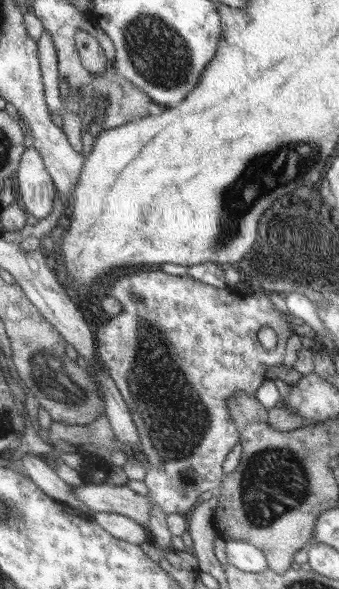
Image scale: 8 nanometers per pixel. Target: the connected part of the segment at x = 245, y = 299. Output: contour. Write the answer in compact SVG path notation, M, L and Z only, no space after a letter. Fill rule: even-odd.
M156 270L150 272L137 271L132 274L125 274L124 276L118 276L118 279L113 282L113 286L109 286L108 296L113 296L118 302L123 305L123 312L117 314L111 320L110 326L97 328L96 336L96 353L98 359L102 362L102 365L106 368L113 377L115 385L120 390L124 401L127 403L133 422L137 428L137 434L139 434L139 446L140 456L144 459L145 463L149 466L146 469L144 483L149 489L149 496L141 496L133 492L127 485L115 486L111 484L93 484L84 482L83 485L73 486L71 490L73 494L87 504L86 506L93 511L97 512L111 512L112 514L121 514L121 516L127 516L131 520L135 520L140 525L145 525L149 522L150 510L152 506L159 506L166 515L181 514L185 515L185 512L189 512L195 502L199 498L185 498L185 496L199 496L207 490L215 490L219 488L219 484L223 482L223 462L225 462L225 456L229 454L229 450L235 446L237 442L237 430L235 430L235 420L230 414L230 398L231 395L237 391L245 391L247 393L253 393L257 391L257 388L266 381L266 373L269 368L273 366L280 366L283 364L283 356L285 356L285 344L287 344L287 338L293 336L293 330L291 330L291 324L287 322L285 316L280 316L279 310L272 304L271 300L267 297L267 293L264 294L240 294L235 290L227 286L227 288L219 289L214 288L209 284L203 284L197 280L191 279L190 277L173 276L163 272L162 270ZM263 326L270 326L275 330L277 334L277 346L275 350L270 352L265 350L259 340L257 339L257 332Z

